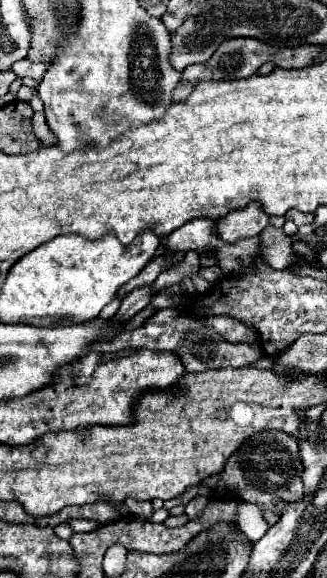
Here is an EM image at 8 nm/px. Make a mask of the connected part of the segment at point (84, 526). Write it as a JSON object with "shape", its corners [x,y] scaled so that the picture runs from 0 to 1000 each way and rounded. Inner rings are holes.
{"shape":[[[217,898],[205,905],[214,908],[229,922],[275,920],[306,912],[306,907],[294,905],[294,901],[266,898]]]}

